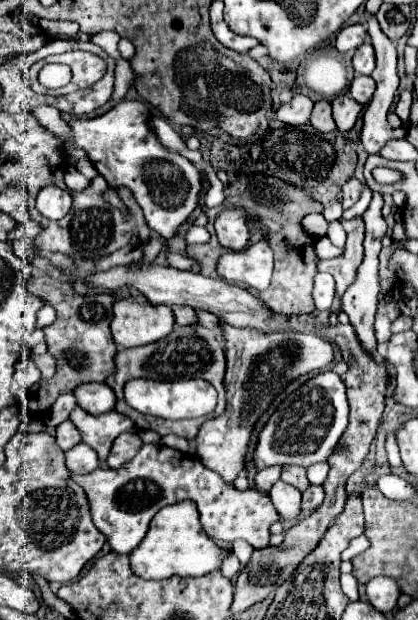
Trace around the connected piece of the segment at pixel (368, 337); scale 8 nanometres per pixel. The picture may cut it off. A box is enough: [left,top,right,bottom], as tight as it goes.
[341,193,387,351]

